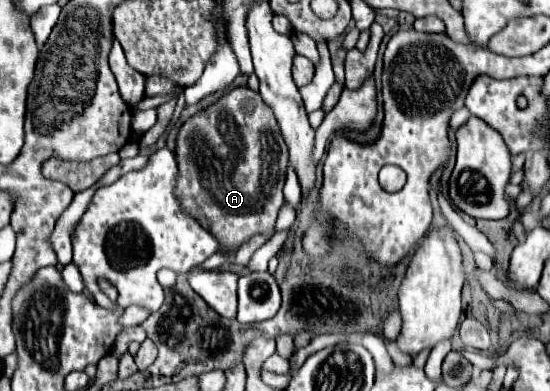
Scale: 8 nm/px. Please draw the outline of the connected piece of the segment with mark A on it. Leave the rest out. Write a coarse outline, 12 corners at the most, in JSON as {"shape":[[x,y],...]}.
{"shape":[[231,88],[177,132],[175,196],[235,254],[273,236],[287,144]]}

